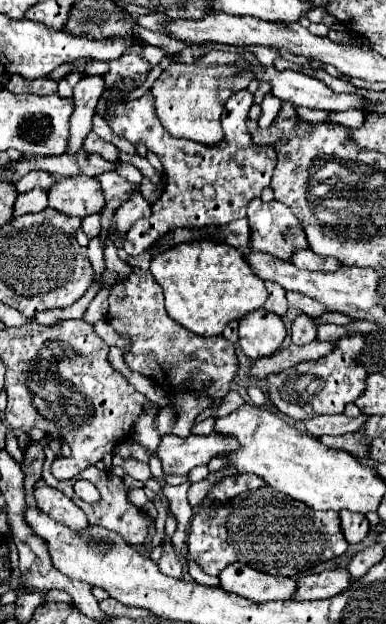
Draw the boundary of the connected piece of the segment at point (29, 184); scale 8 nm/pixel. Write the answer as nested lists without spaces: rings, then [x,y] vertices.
[[[29,171],[29,173],[19,181],[17,191],[19,191],[19,193],[27,193],[27,191],[31,191],[31,189],[35,189],[35,187],[49,189],[53,183],[55,183],[55,179],[53,179],[51,173],[47,173],[47,171]]]

